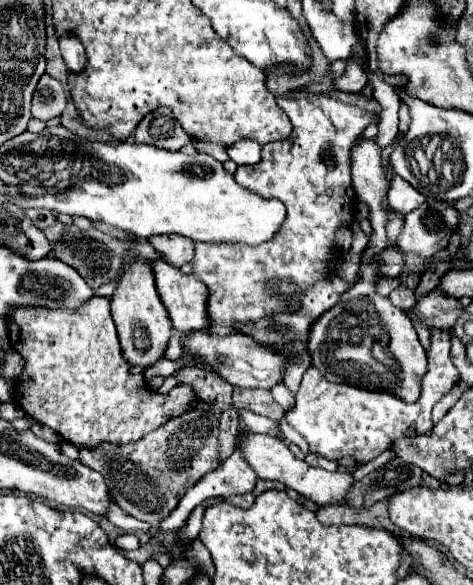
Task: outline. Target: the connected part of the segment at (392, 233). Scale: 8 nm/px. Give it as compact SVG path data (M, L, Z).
M389 209L389 227L387 227L387 237L389 237L389 241L391 243L395 243L397 241L397 235L401 233L401 229L403 229L403 217L399 217L399 215L395 215L391 209Z

